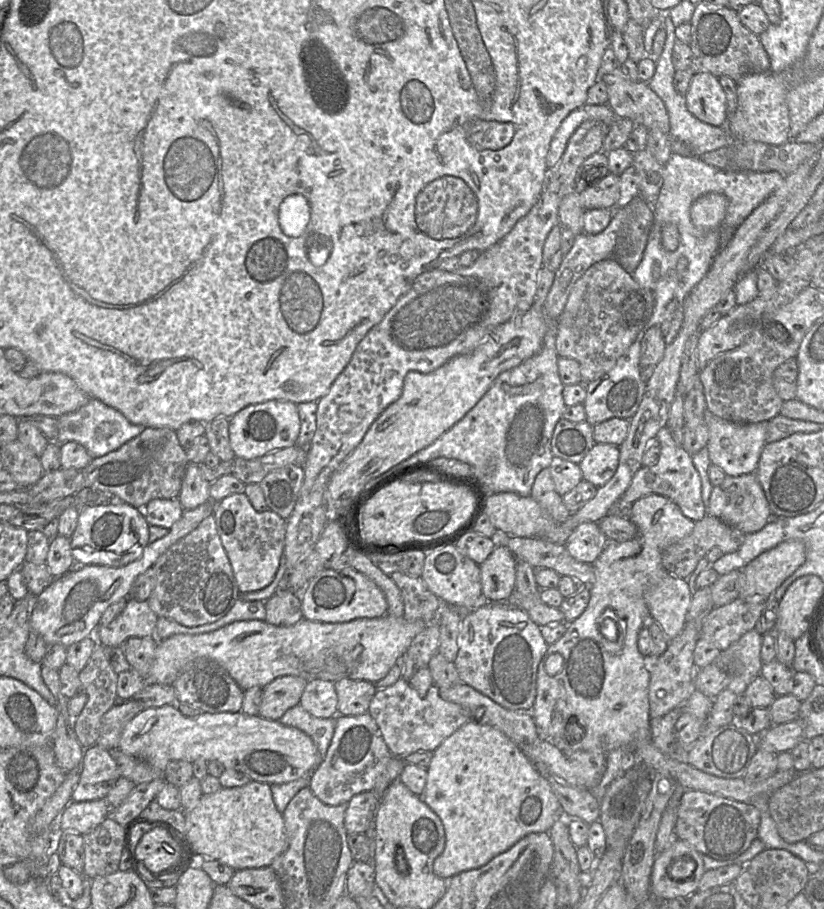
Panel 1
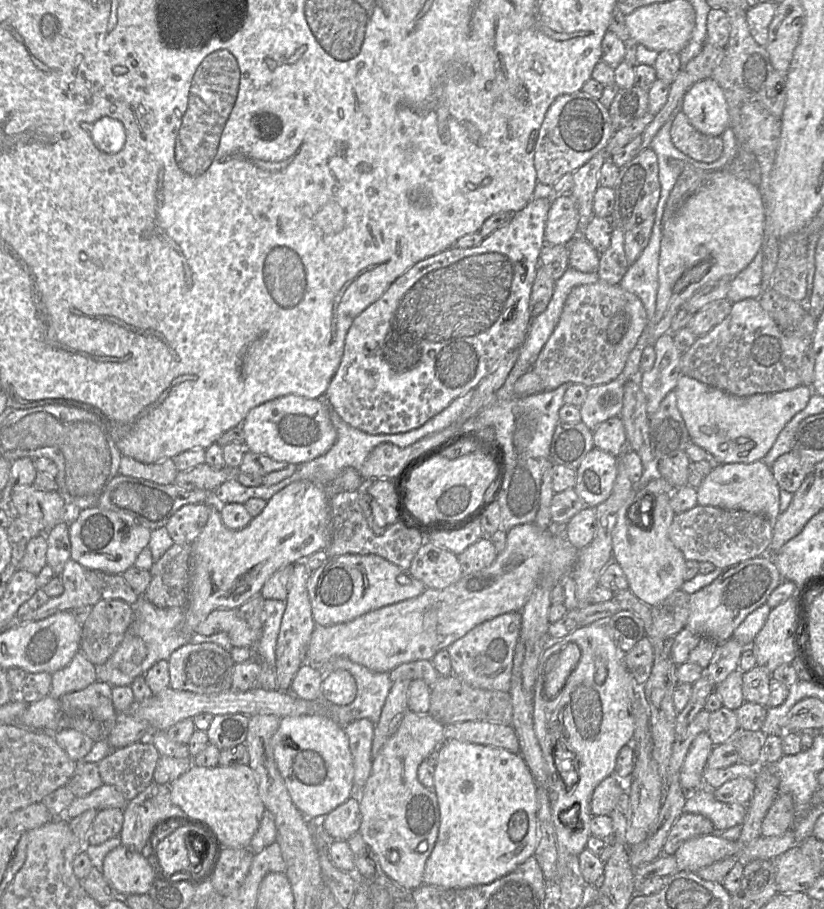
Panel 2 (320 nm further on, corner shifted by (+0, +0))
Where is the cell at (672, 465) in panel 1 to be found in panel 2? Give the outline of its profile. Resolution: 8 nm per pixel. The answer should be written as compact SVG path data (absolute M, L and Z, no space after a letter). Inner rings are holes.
M664 333L653 344L656 359L653 367L637 377L646 398L648 415L654 414L666 395L675 389L682 375L680 361L682 354L675 346L673 334Z

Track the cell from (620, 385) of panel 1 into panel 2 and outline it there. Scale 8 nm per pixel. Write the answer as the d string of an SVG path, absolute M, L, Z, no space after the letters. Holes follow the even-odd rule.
M615 380L589 387L580 407L581 421L592 431L611 417L619 416L623 406L624 384L627 380Z

